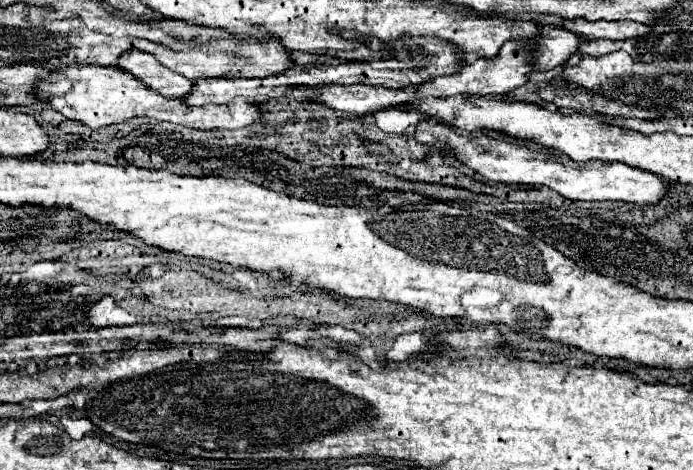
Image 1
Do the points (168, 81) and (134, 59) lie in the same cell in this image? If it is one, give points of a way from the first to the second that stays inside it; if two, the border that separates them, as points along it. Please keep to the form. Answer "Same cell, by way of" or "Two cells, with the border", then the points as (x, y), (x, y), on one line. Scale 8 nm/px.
Same cell, by way of (152, 67)

